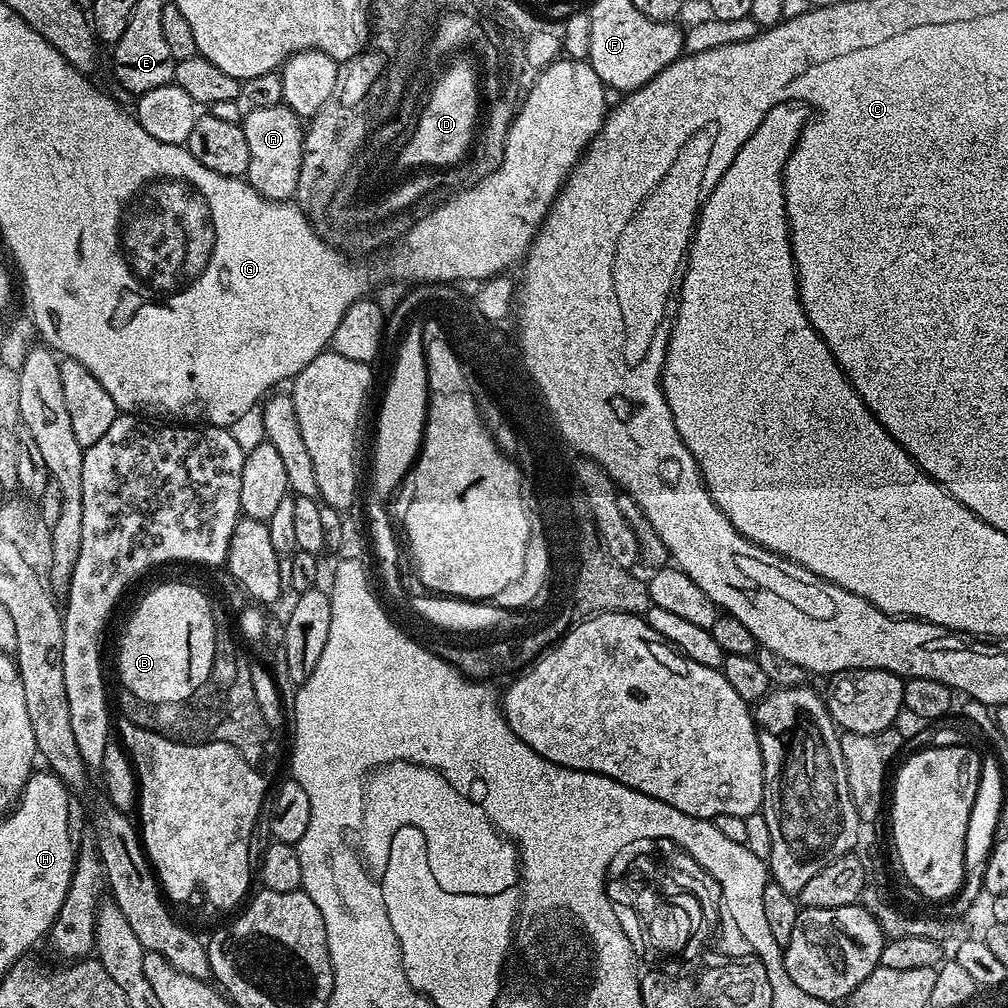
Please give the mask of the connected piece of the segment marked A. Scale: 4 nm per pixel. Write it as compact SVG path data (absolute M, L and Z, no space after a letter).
M283 103L265 108L249 107L242 116L246 146L250 146L250 166L246 177L248 185L266 200L287 201L295 197L298 170L302 166L304 129L301 117Z

